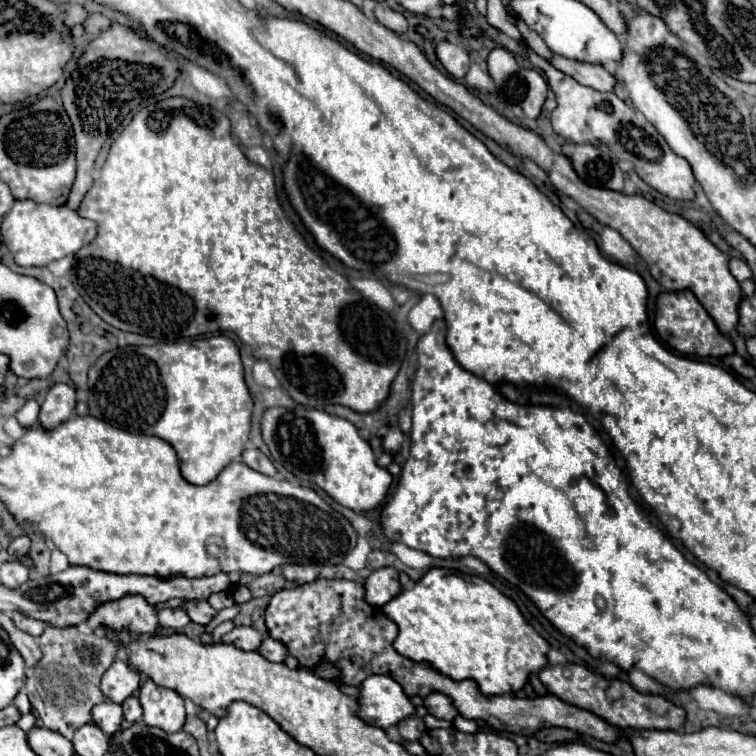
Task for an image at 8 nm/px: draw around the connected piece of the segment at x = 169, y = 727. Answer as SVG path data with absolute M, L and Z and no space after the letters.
M146 679L140 687L140 705L144 709L144 723L160 727L166 733L176 733L186 721L184 699L166 687L158 687L152 679Z

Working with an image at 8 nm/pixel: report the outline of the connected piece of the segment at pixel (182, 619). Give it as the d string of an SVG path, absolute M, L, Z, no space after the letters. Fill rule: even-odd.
M162 609L160 613L158 613L158 621L160 621L160 625L162 627L170 627L170 629L180 629L180 627L184 627L184 625L188 625L190 623L190 619L188 619L188 613L184 611L184 609Z

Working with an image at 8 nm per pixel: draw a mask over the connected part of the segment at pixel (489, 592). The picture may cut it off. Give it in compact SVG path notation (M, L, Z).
M430 569L412 589L404 589L394 599L382 605L388 619L398 625L398 637L394 639L394 649L416 661L428 663L434 671L454 679L476 681L482 695L506 695L516 693L528 683L530 673L538 673L546 663L546 653L550 649L548 641L542 639L532 625L522 617L514 601L502 595L494 585L476 575L456 575L448 569Z

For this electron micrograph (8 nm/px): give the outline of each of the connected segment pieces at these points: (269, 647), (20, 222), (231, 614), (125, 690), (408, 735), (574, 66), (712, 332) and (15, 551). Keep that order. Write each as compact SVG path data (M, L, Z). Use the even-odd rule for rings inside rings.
M268 635L262 639L258 653L260 653L264 659L268 659L268 661L278 661L278 663L282 663L282 661L286 659L286 655L288 655L286 647L284 647L280 641L276 641L276 639L268 637Z
M16 201L4 215L2 239L20 267L44 267L66 255L74 255L96 237L96 223L80 217L68 205L44 205L34 201Z
M238 605L217 611L216 617L206 626L206 633L212 634L214 629L224 621L233 620L240 612Z
M118 659L104 673L100 687L102 687L102 693L112 703L122 703L126 697L130 697L140 687L140 673L130 663Z
M410 715L408 719L402 719L398 723L398 731L400 731L400 737L406 739L406 741L418 741L420 735L424 735L426 727L424 727L424 721L416 715Z
M552 55L550 59L552 67L560 69L562 73L570 75L572 79L576 79L580 85L588 85L594 87L596 91L612 91L616 77L610 75L604 67L594 65L594 63L580 63L574 59L566 59L562 55Z
M672 291L672 293L660 293L656 299L656 319L654 319L656 333L662 341L666 341L672 349L676 349L682 355L694 355L694 357L724 357L734 353L734 347L728 337L724 337L718 329L712 317L706 313L706 309L698 303L698 299L692 295L692 291Z
M26 535L12 539L12 543L10 543L10 547L8 547L8 553L10 553L10 557L12 557L14 561L20 561L20 563L24 563L28 569L34 569L34 561L30 559L30 539L28 539Z

